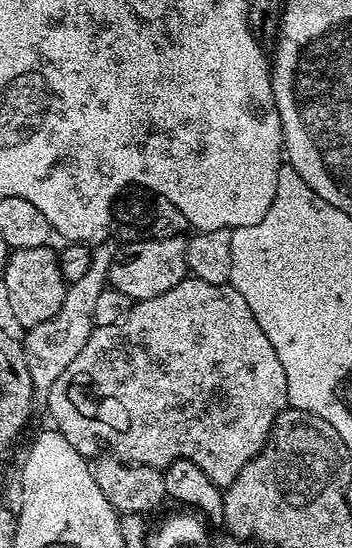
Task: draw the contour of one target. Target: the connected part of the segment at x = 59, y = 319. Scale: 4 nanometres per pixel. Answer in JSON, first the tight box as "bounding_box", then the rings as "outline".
{"bounding_box":[21,242,116,400],"outline":[[[101,242],[90,251],[88,273],[67,285],[60,312],[56,312],[56,316],[52,316],[52,320],[44,324],[29,327],[25,331],[26,338],[21,339],[24,360],[28,360],[28,376],[32,376],[35,399],[45,400],[50,395],[52,384],[60,380],[60,372],[64,372],[64,368],[68,368],[68,364],[72,364],[76,356],[80,356],[80,348],[88,344],[88,336],[94,331],[92,311],[96,309],[96,299],[100,297],[100,292],[107,289],[110,265],[116,249],[115,243]]]}

